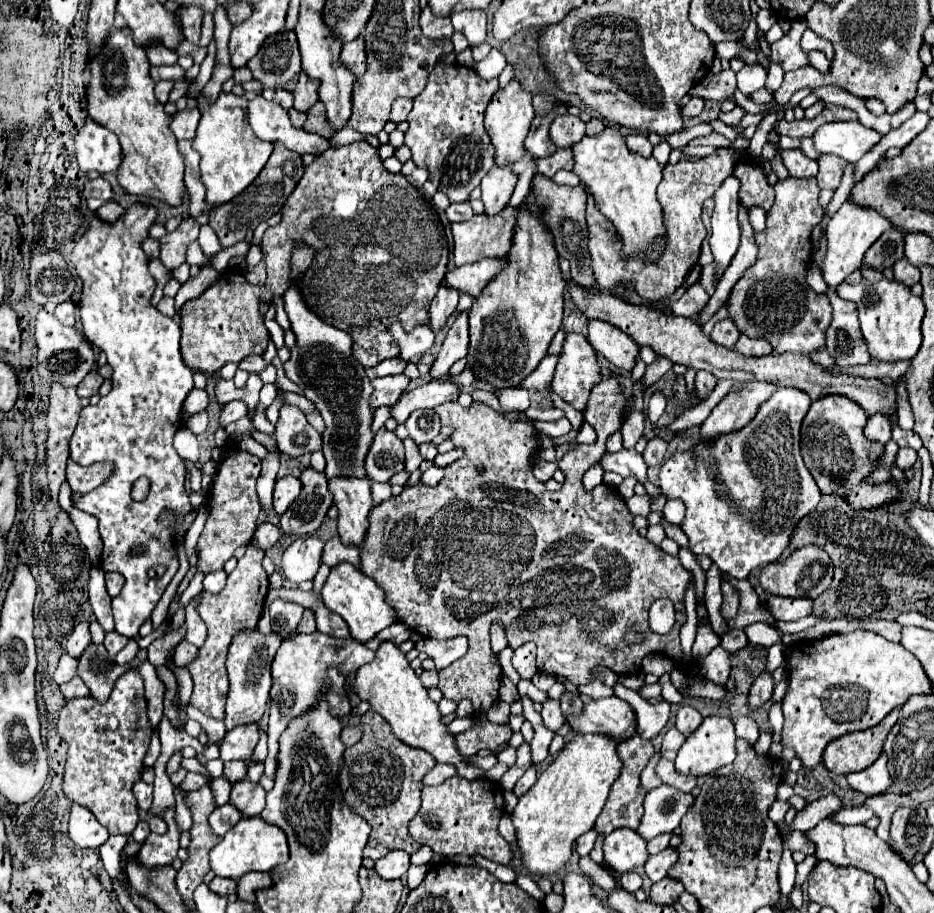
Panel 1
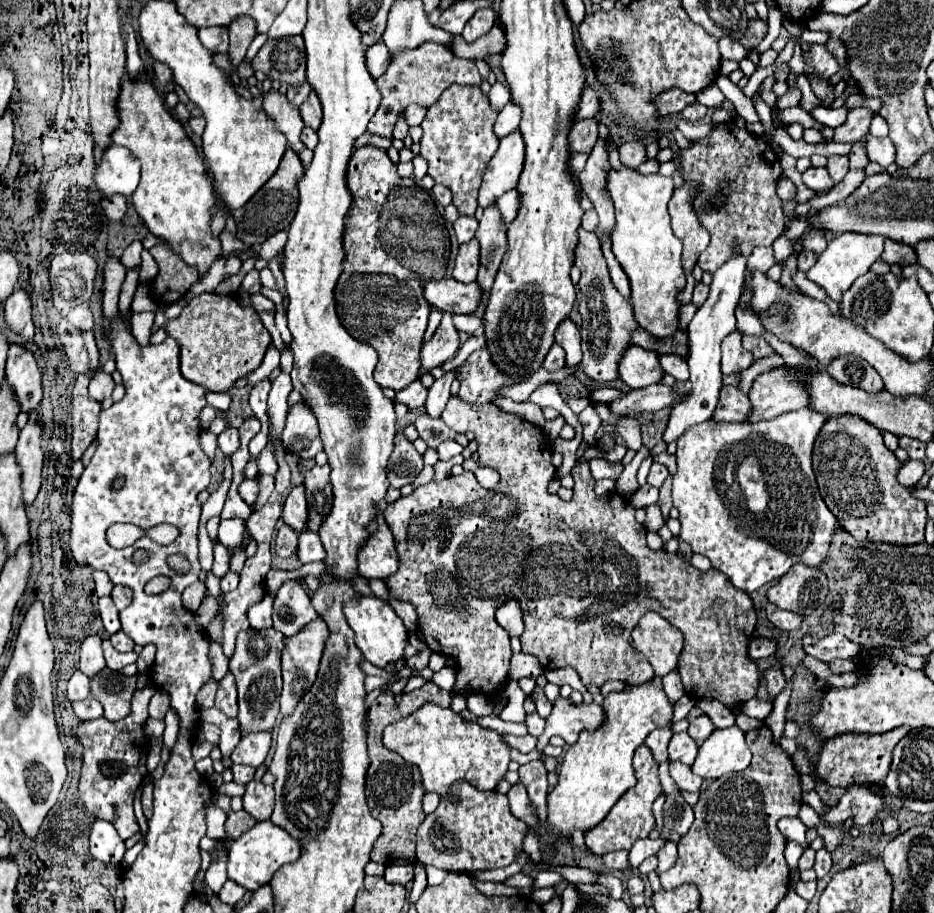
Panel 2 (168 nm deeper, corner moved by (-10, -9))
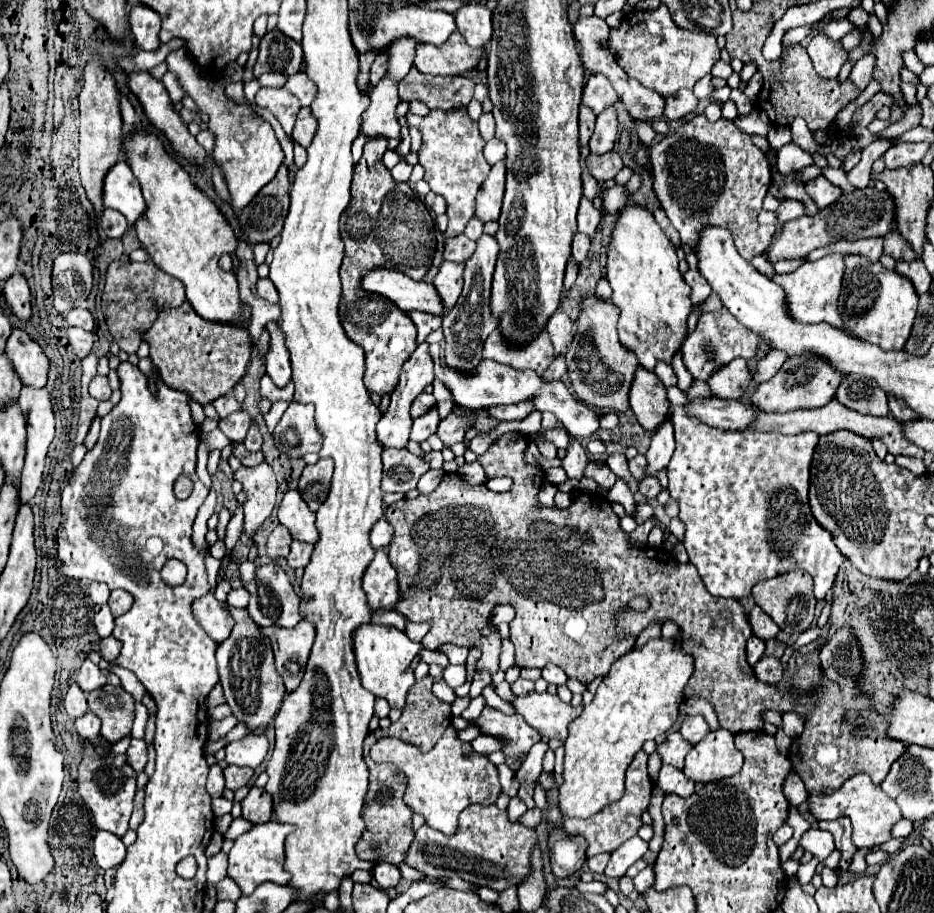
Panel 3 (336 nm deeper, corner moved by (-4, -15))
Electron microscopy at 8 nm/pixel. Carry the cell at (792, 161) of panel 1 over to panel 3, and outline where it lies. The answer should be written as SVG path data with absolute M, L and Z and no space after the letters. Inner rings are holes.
M824 175L812 179L812 181L806 183L804 187L806 187L806 193L812 197L812 201L814 201L820 209L832 205L832 203L838 201L840 195L842 195L842 189L836 187L836 185L832 185Z

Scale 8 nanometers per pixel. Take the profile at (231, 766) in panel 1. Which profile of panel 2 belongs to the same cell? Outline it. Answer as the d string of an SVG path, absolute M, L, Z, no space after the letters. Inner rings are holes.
M232 765L232 773L234 773L234 783L238 785L246 785L254 779L254 767L248 765Z

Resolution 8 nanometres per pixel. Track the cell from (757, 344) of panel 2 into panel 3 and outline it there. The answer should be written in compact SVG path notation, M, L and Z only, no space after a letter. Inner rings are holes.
M722 307L720 311L700 315L696 329L686 337L686 341L682 345L682 359L694 379L708 381L708 377L714 371L726 367L732 359L736 359L736 357L750 359L756 353L758 339L760 339L758 335L754 335L750 329L742 327L742 323L738 323L738 319L734 319L734 315L730 315L730 311L726 311L726 307Z

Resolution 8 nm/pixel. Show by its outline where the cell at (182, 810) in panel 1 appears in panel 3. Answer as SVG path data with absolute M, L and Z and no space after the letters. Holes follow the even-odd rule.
M224 851L210 857L208 859L208 873L206 873L208 883L216 885L218 881L222 881L226 877L226 867L228 867L228 855Z

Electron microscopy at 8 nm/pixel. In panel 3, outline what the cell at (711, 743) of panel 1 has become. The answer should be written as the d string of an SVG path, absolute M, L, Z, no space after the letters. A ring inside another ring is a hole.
M716 729L690 749L682 771L692 781L708 783L736 775L740 767L742 753L734 745L734 735L726 729Z

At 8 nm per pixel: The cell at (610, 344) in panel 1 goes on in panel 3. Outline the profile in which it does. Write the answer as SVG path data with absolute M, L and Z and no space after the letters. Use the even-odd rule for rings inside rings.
M638 367L630 389L630 409L638 423L650 433L670 419L670 401L666 397L666 389L652 371Z

